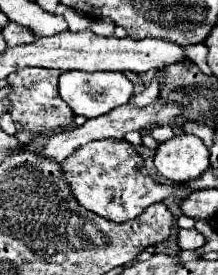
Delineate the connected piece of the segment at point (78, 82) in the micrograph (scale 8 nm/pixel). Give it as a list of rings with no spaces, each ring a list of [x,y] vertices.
[[[67,70],[59,76],[59,94],[71,106],[75,114],[85,118],[97,118],[125,104],[133,96],[133,84],[121,72],[79,72]]]

